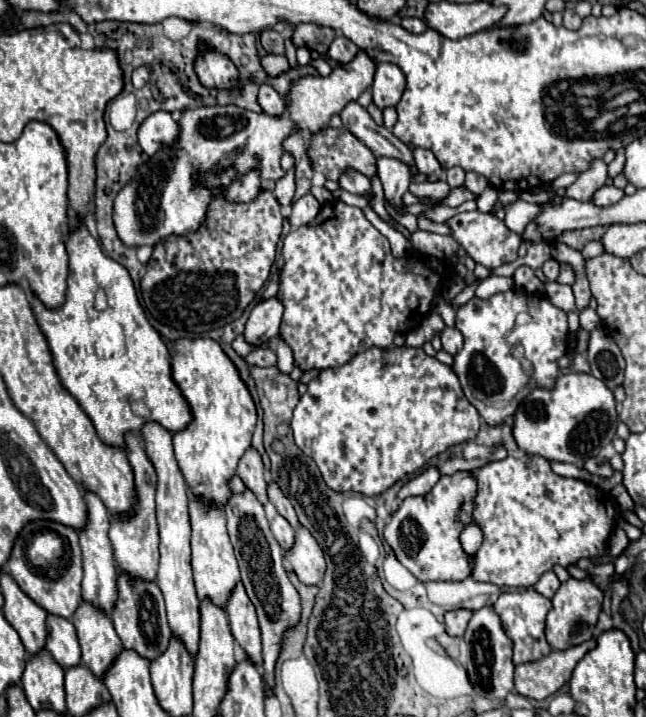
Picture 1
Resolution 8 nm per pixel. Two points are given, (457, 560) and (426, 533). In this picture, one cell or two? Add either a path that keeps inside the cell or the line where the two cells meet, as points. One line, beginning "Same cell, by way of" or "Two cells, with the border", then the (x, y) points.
Same cell, by way of (445, 544)

